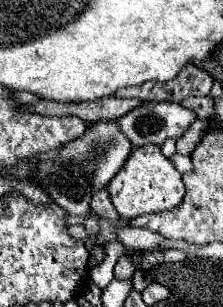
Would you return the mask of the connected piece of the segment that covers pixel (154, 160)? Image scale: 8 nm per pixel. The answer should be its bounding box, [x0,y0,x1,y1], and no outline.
[108,146,184,220]

